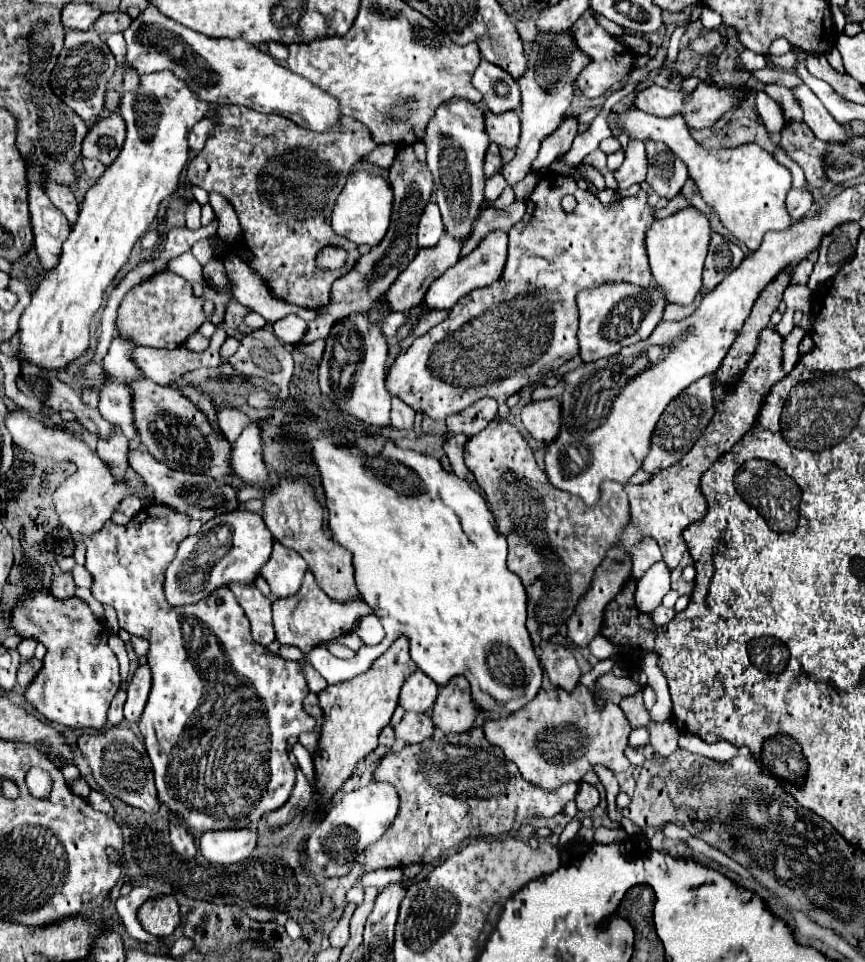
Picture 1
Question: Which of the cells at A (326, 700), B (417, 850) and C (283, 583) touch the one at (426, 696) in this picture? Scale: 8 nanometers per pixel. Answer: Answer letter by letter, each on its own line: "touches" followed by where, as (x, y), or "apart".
A: touches (403, 684)
B: apart
C: apart

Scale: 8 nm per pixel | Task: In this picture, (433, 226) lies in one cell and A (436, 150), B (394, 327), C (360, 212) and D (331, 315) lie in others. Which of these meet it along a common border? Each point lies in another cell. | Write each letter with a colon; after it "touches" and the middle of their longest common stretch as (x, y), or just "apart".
A: touches (441, 214)
B: apart
C: apart
D: touches (418, 223)

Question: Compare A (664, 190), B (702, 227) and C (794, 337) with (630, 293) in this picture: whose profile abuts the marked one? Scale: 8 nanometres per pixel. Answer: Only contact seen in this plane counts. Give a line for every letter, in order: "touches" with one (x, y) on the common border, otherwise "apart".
A: apart
B: touches (662, 292)
C: apart

